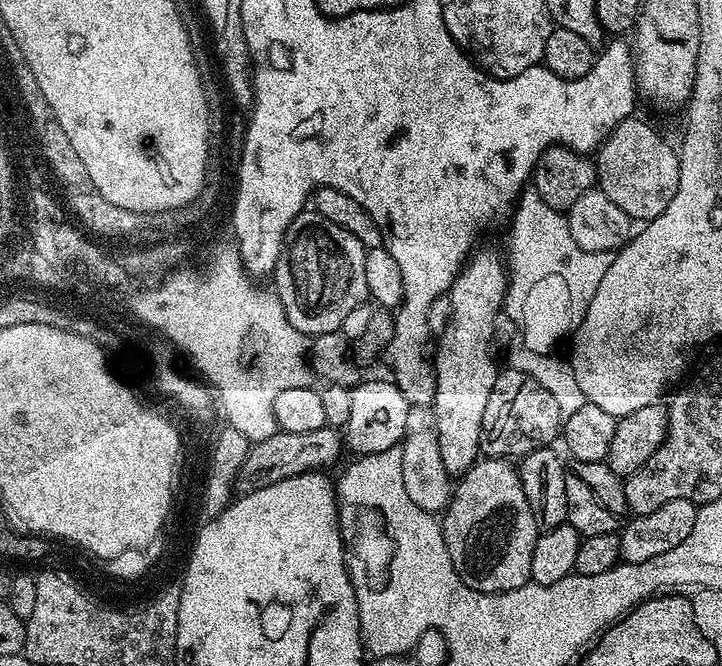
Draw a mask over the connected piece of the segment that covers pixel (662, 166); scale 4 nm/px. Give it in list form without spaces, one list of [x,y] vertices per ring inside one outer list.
[[[633,114],[618,122],[594,153],[596,182],[600,191],[631,218],[633,222],[647,222],[658,218],[670,206],[678,190],[680,153],[672,148],[647,124]]]

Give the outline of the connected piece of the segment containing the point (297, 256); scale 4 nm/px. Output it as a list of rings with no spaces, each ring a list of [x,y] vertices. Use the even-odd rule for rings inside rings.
[[[315,210],[300,212],[290,222],[276,263],[274,296],[298,331],[309,338],[339,332],[342,318],[369,299],[365,251],[354,234],[346,234],[342,226],[334,226]]]

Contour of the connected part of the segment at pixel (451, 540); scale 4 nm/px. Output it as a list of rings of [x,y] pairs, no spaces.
[[[477,459],[453,487],[452,498],[442,513],[442,527],[450,562],[454,562],[454,570],[466,586],[479,592],[509,592],[531,581],[531,558],[534,556],[538,529],[517,465],[511,459]]]

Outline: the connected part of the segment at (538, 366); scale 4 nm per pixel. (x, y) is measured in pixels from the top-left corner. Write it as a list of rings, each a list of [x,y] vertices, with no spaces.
[[[534,190],[520,193],[520,199],[516,201],[510,217],[511,224],[512,241],[508,244],[509,252],[506,252],[506,267],[510,279],[502,312],[515,322],[520,335],[517,335],[516,343],[512,345],[507,363],[534,378],[534,382],[541,384],[545,390],[550,390],[554,402],[558,402],[561,417],[567,418],[574,414],[574,410],[582,410],[586,403],[582,389],[578,387],[572,365],[565,357],[563,360],[560,356],[539,352],[524,337],[524,331],[528,328],[528,316],[524,313],[524,308],[532,308],[535,304],[540,308],[552,308],[548,312],[548,336],[552,340],[560,340],[565,335],[565,339],[570,332],[568,312],[572,315],[573,325],[584,321],[590,302],[594,302],[598,285],[602,283],[606,270],[610,270],[613,253],[582,250],[582,246],[578,246],[578,242],[570,238],[567,215],[546,206],[546,202],[542,202],[542,198]]]

